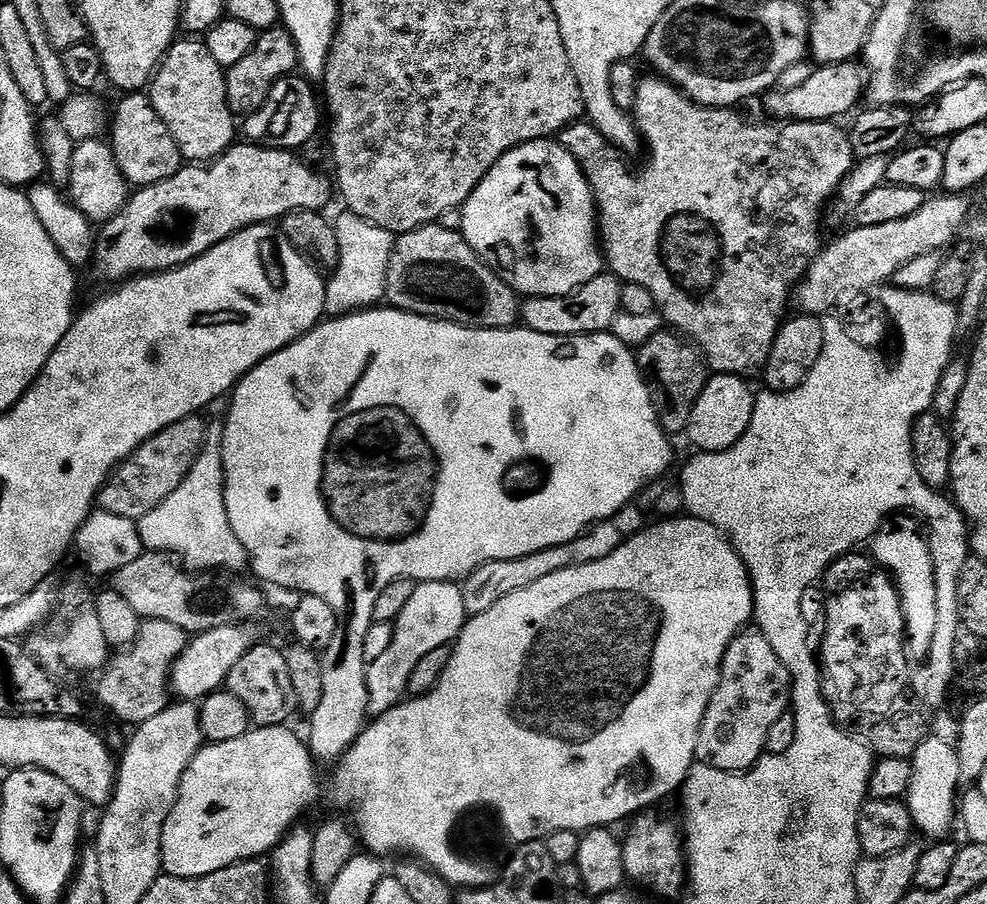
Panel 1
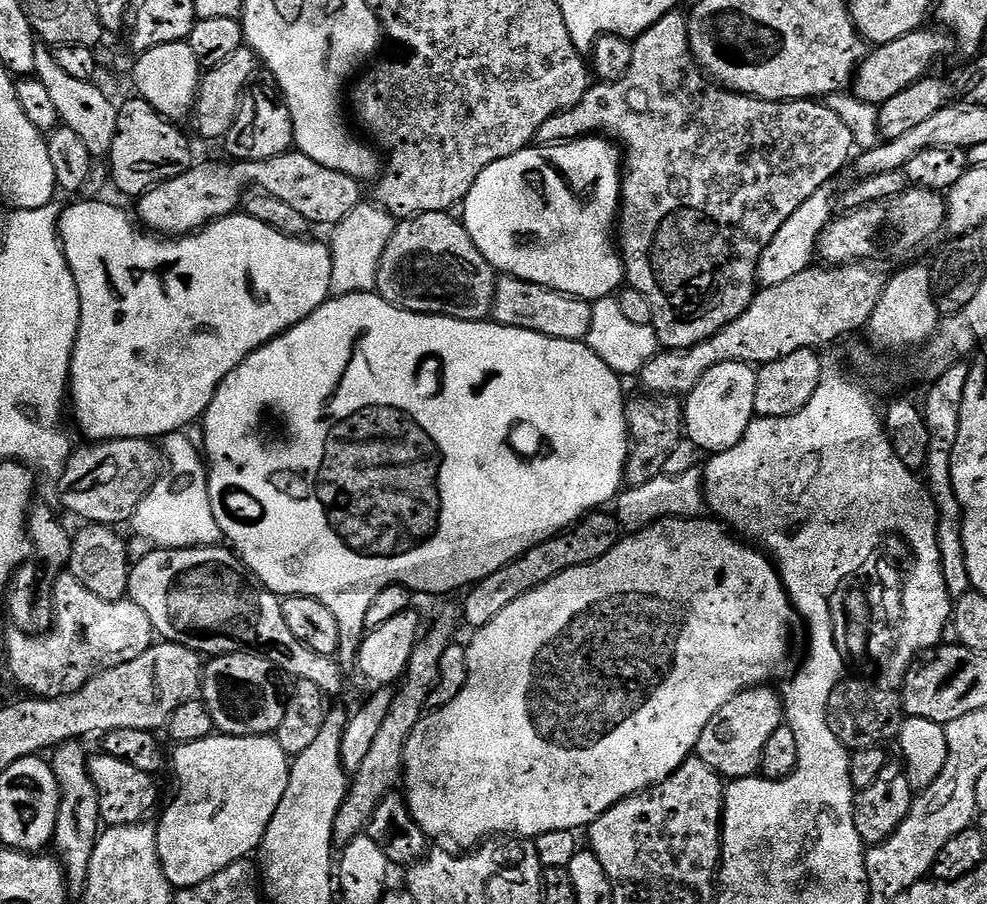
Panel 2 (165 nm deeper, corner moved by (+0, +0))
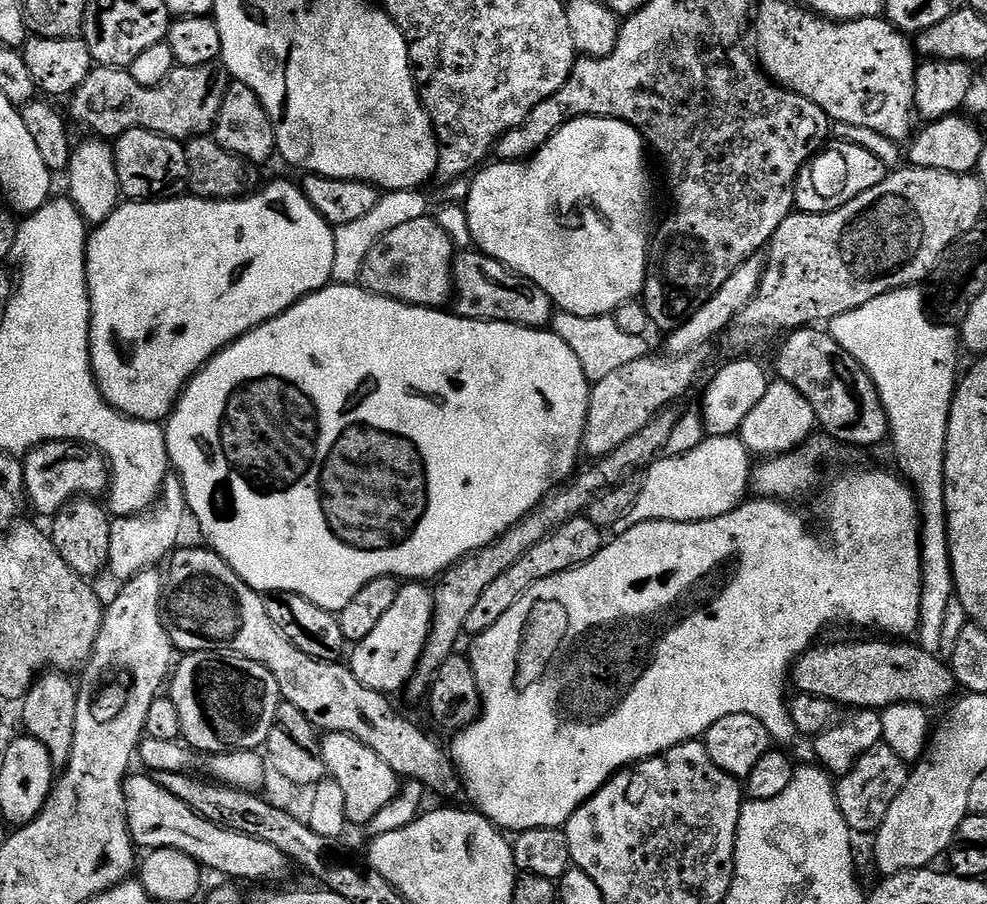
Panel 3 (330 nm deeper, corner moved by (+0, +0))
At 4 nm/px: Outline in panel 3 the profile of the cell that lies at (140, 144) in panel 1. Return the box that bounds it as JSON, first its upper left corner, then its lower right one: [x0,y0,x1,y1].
[114,128,190,201]

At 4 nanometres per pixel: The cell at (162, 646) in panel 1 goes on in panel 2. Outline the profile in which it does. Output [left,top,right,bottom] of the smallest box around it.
[4,574,154,700]

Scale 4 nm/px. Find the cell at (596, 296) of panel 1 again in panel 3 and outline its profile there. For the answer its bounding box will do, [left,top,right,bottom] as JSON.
[452,250,554,329]

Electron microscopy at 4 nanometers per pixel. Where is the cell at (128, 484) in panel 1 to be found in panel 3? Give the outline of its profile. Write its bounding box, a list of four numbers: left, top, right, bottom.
[23,440,110,518]

